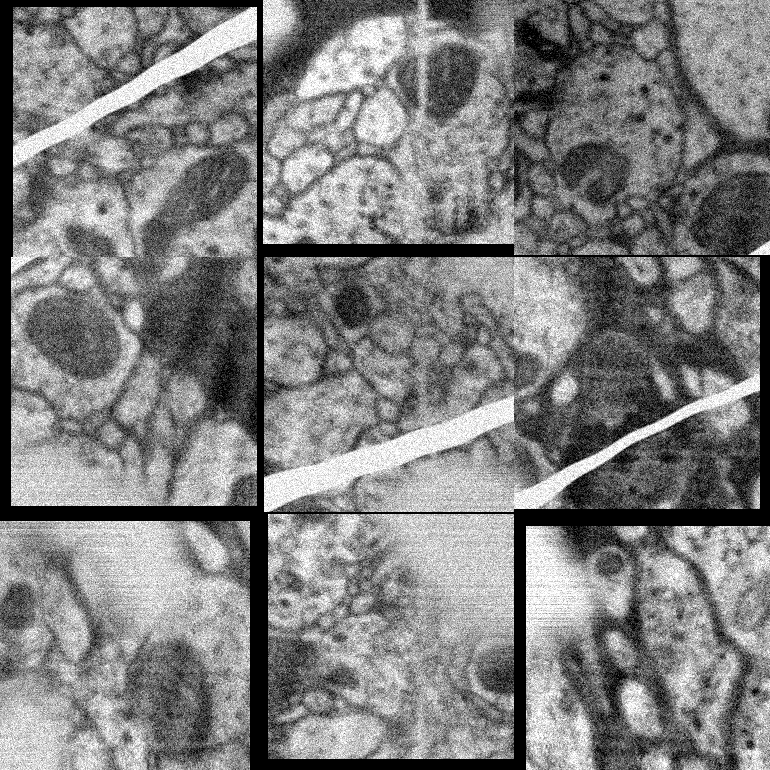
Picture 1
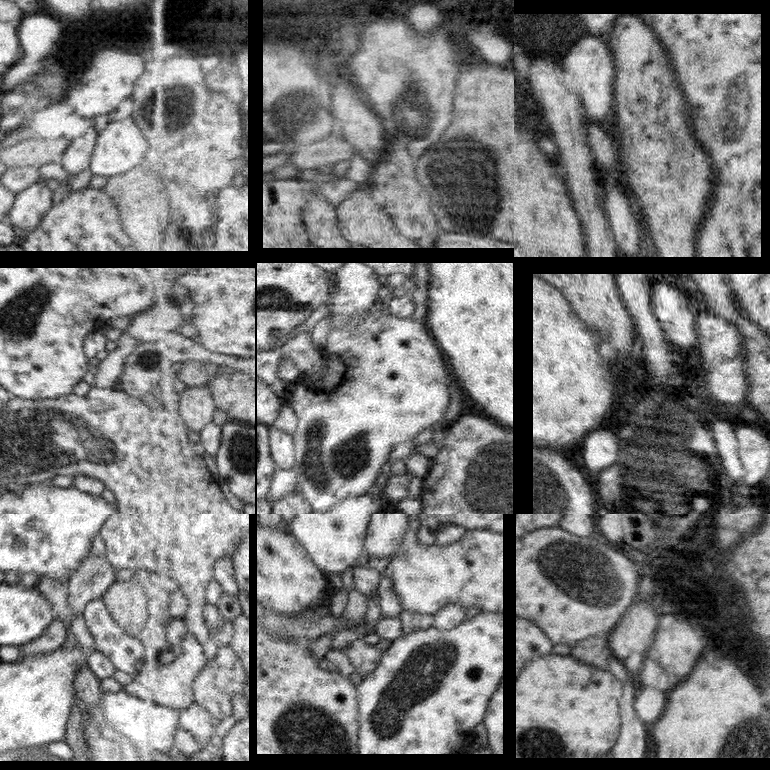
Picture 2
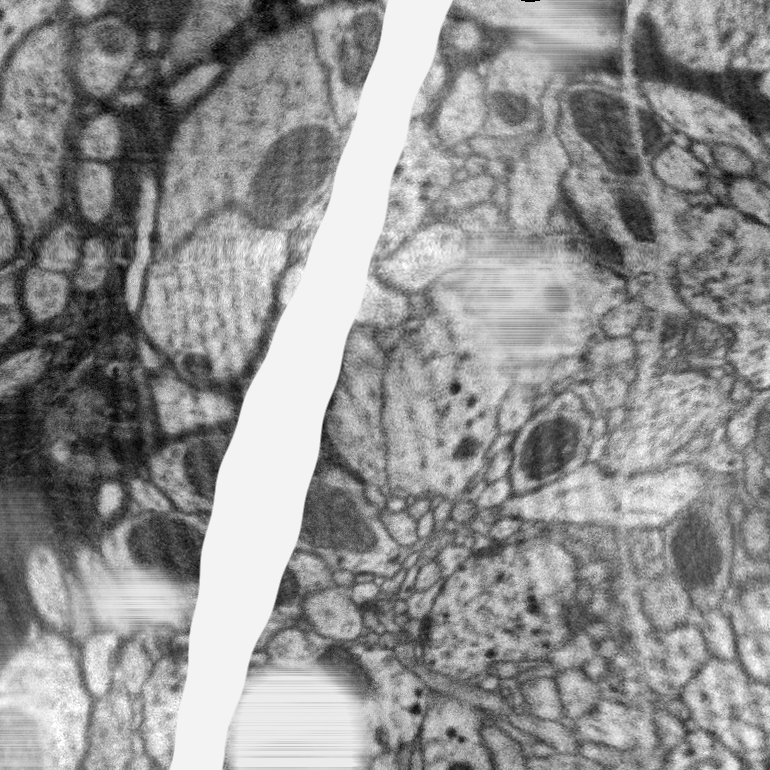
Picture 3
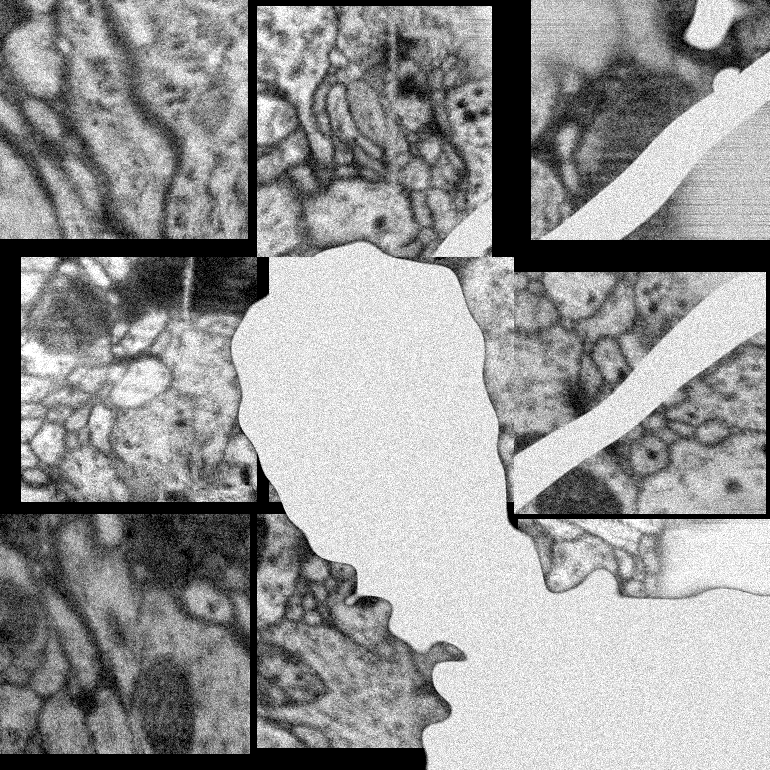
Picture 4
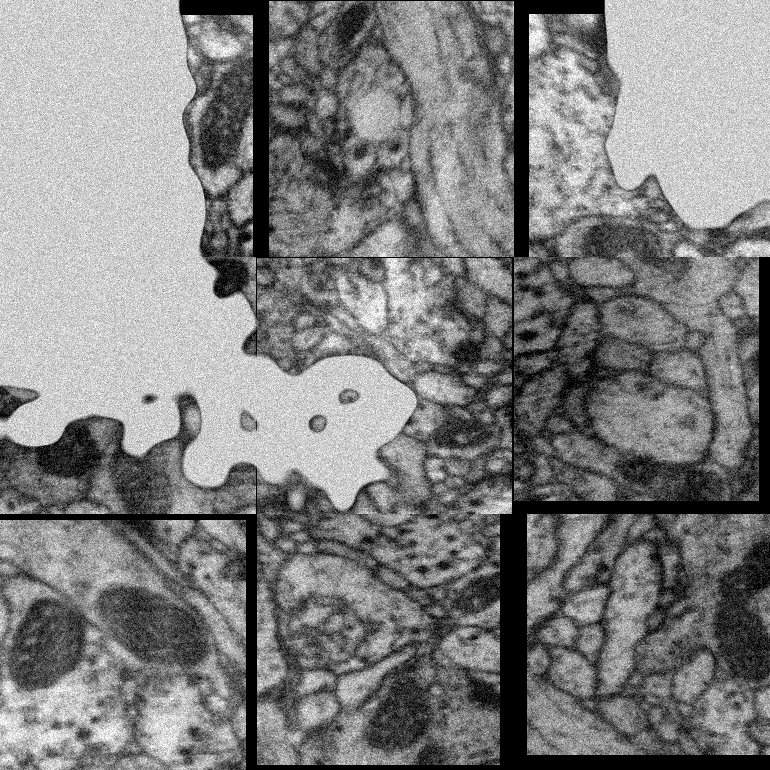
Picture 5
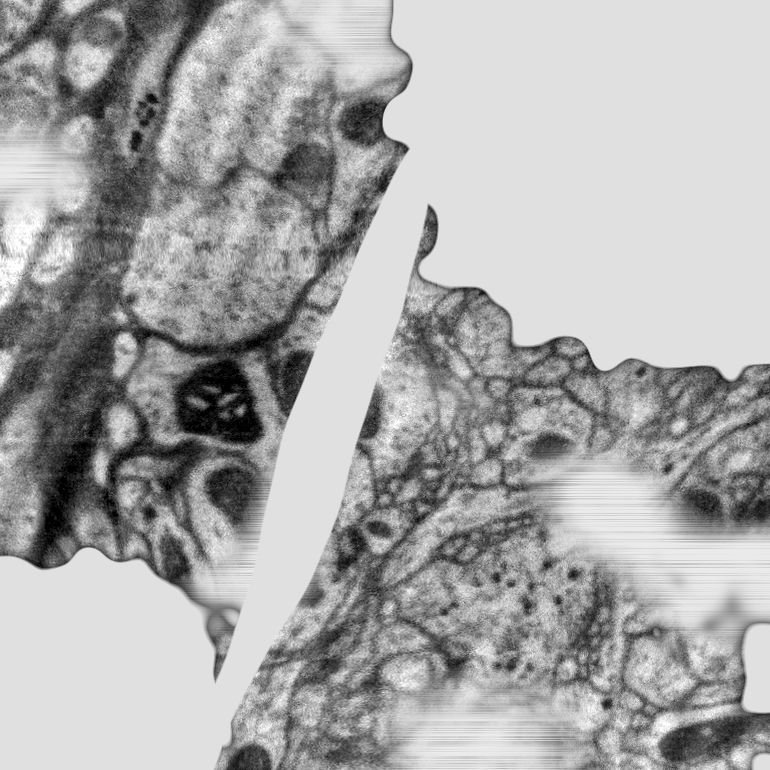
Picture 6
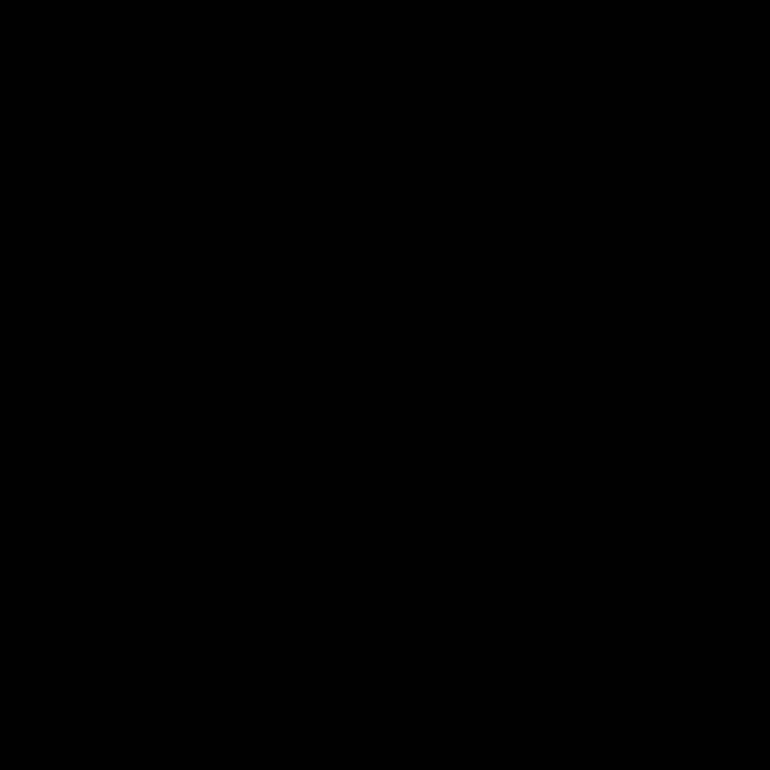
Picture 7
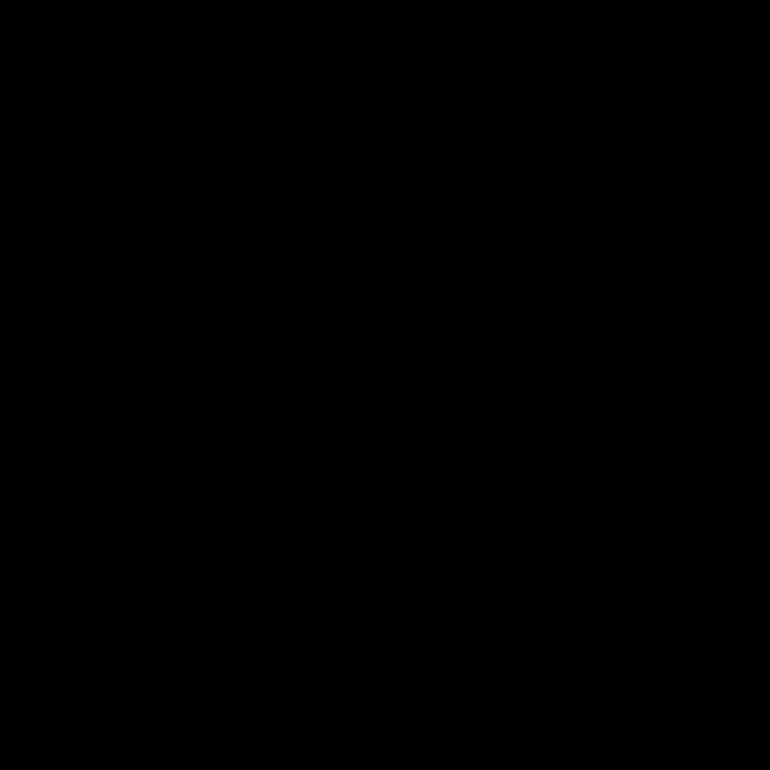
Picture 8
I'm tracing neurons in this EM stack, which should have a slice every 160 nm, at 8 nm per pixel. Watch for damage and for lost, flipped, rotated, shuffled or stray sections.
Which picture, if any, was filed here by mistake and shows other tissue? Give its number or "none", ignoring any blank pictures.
5

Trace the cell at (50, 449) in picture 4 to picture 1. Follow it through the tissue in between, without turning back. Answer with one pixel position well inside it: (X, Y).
(302, 169)

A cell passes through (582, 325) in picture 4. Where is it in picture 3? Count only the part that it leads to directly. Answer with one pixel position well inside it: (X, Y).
(400, 526)

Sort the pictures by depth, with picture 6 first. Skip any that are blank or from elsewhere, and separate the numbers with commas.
6, 3, 1, 2, 4

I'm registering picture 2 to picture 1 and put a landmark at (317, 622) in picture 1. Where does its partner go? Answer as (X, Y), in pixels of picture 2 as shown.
(67, 396)

